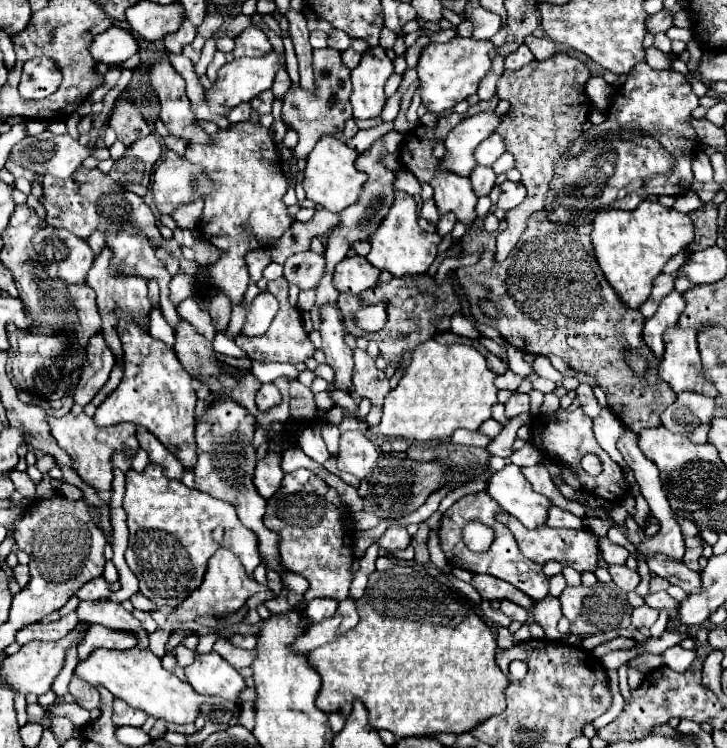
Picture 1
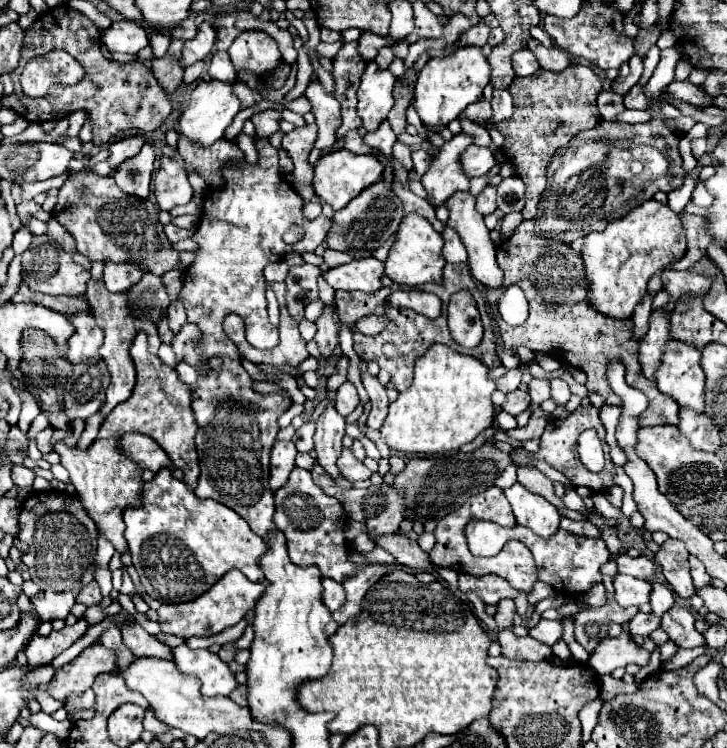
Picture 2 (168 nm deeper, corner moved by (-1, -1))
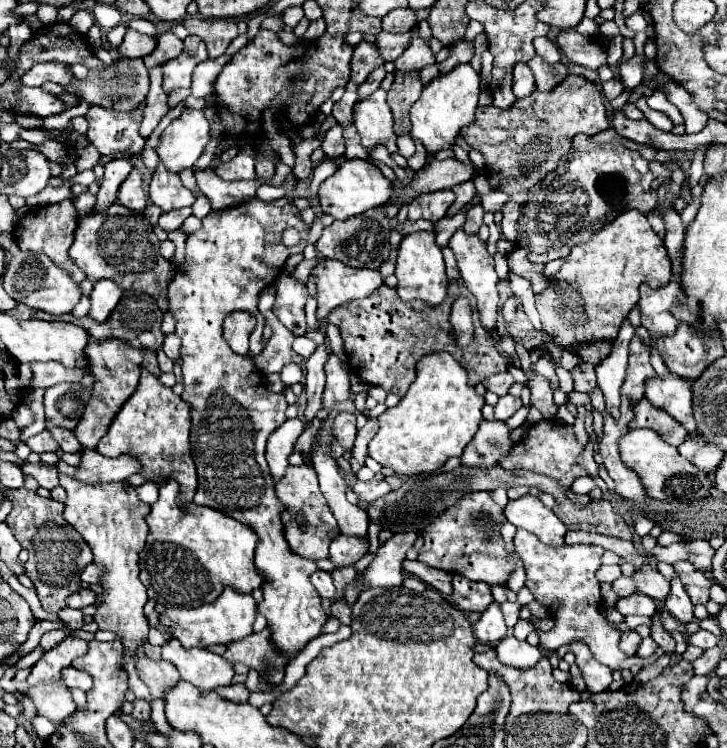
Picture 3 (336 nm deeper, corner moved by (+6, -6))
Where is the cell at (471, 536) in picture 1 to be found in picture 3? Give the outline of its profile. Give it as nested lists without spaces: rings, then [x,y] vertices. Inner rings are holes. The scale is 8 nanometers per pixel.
[[[524,529],[516,531],[514,549],[524,561],[526,587],[534,593],[538,603],[544,603],[546,607],[550,607],[550,613],[556,621],[552,632],[537,632],[539,644],[556,651],[576,639],[584,641],[594,653],[596,661],[616,671],[628,655],[624,655],[624,651],[620,651],[618,647],[620,631],[616,631],[598,611],[602,605],[602,597],[600,597],[600,585],[594,573],[602,565],[600,557],[604,549],[598,545],[566,545],[566,543],[560,547],[550,547],[540,543],[536,535]]]

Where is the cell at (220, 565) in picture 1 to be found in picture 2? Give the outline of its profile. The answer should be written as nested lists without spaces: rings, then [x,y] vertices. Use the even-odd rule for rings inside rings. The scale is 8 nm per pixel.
[[[231,570],[207,594],[199,596],[195,602],[163,604],[159,608],[161,630],[167,634],[181,636],[183,640],[187,640],[191,636],[215,636],[215,634],[223,632],[225,628],[235,626],[239,620],[243,620],[245,614],[255,608],[255,602],[263,594],[263,590],[265,590],[263,584],[243,578],[243,574],[239,574],[239,570]]]

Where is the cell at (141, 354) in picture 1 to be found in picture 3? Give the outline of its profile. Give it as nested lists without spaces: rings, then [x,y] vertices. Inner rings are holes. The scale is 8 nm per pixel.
[[[146,367],[140,369],[140,383],[132,397],[122,405],[118,415],[112,419],[106,435],[100,439],[96,451],[104,457],[118,457],[130,453],[142,461],[142,475],[154,479],[174,479],[180,485],[182,503],[190,503],[198,481],[196,467],[190,457],[190,409],[170,387],[162,385],[156,375]]]

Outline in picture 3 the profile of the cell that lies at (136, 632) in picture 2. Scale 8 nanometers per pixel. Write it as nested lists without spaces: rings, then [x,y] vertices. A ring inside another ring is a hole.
[[[148,657],[140,659],[140,663],[136,663],[136,671],[140,675],[140,679],[148,685],[152,697],[160,699],[178,679],[178,671],[176,667],[172,667],[172,663],[160,659],[160,661],[152,661]]]

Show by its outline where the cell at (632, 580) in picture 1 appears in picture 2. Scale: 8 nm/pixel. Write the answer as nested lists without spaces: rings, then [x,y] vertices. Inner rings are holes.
[[[623,574],[615,576],[615,600],[619,606],[641,606],[649,602],[651,590],[653,590],[651,582],[643,582],[639,578]]]

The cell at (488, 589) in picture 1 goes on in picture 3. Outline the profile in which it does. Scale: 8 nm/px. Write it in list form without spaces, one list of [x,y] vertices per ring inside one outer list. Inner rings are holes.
[[[454,575],[450,601],[464,613],[470,613],[470,611],[482,613],[494,599],[488,583],[470,581],[470,579],[464,579],[462,575]]]

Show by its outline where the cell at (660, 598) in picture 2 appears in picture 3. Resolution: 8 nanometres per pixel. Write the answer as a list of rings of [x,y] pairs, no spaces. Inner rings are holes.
[[[656,611],[656,613],[650,617],[650,621],[652,621],[650,637],[652,637],[666,653],[672,653],[672,651],[674,651],[674,639],[672,639],[672,635],[664,629],[662,619],[660,619],[660,611]]]

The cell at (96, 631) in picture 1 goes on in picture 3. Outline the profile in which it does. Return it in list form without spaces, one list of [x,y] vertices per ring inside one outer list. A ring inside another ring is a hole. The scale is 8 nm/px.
[[[38,683],[30,687],[26,695],[34,701],[38,715],[48,717],[52,723],[60,723],[76,711],[72,693],[62,683]]]

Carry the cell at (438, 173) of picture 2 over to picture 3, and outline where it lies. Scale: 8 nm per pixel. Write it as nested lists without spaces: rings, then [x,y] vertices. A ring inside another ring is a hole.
[[[442,189],[442,191],[432,191],[416,197],[410,203],[408,219],[428,219],[428,221],[438,221],[446,215],[448,207],[454,203],[454,191],[452,189]]]

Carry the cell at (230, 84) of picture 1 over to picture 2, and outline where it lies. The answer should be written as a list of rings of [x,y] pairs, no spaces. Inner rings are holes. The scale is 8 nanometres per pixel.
[[[213,80],[209,84],[201,82],[191,92],[189,104],[179,118],[179,134],[185,136],[193,144],[201,144],[203,148],[209,148],[213,142],[221,140],[225,136],[227,126],[233,122],[235,114],[241,110],[241,102],[231,94],[231,88],[233,88],[233,84],[219,82],[219,80]]]

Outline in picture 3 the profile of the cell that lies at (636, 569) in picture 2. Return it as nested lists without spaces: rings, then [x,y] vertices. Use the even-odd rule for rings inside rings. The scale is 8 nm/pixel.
[[[642,565],[630,577],[624,577],[624,575],[618,577],[612,583],[612,587],[620,597],[626,597],[632,593],[644,593],[648,597],[654,597],[656,601],[664,601],[670,591],[670,583],[652,565]]]

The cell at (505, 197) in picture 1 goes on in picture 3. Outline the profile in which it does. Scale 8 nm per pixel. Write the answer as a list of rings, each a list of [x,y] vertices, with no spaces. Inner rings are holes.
[[[496,189],[496,191],[490,191],[488,195],[484,195],[482,201],[480,201],[480,205],[484,207],[484,211],[498,213],[498,211],[502,211],[502,207],[506,205],[506,201],[508,201],[508,193]]]

